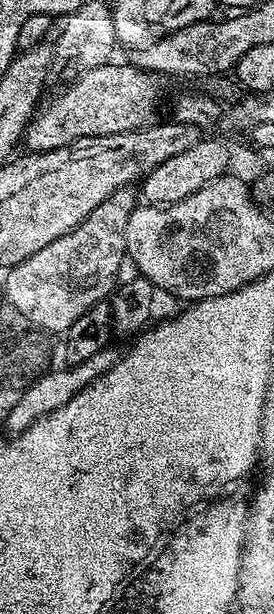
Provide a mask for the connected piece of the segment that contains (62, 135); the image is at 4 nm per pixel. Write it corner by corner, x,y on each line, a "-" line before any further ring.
109,63
86,71
48,106
37,108
24,128
22,145
29,153
45,153
74,143
78,137
109,137
122,131
144,129
157,120
161,74
138,69
131,63

